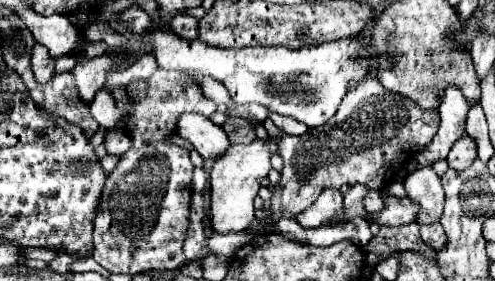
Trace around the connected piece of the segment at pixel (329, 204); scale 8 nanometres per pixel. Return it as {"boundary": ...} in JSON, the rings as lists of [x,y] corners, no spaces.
{"boundary":[[[328,188],[320,194],[320,198],[306,208],[304,212],[300,212],[296,216],[296,222],[300,222],[300,226],[306,228],[318,228],[318,226],[330,226],[334,220],[344,220],[344,204],[342,204],[342,194],[340,190]]]}

